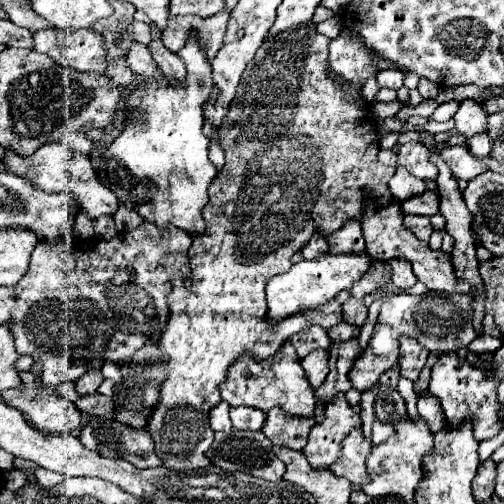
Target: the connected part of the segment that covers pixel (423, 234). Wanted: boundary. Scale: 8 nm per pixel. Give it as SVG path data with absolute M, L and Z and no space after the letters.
M404 216L404 228L410 230L418 240L428 240L432 234L432 224L426 216Z

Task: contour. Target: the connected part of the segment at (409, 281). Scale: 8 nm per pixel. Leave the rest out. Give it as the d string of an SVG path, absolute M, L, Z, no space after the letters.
M392 258L392 260L384 260L386 268L390 270L390 280L394 282L396 288L410 288L416 282L416 276L412 272L412 266L408 264L408 260L402 258Z

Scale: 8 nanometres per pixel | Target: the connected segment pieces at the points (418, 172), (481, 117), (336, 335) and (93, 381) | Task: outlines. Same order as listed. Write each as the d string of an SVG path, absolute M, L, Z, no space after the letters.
M406 142L400 146L398 152L398 162L416 178L420 180L428 180L428 178L436 178L436 166L430 164L428 160L428 148L420 142Z
M464 100L464 102L460 102L458 112L454 114L456 132L464 134L466 138L470 138L474 134L482 134L482 132L486 132L486 118L488 118L488 112L484 110L484 106L480 102Z
M340 322L328 330L328 336L332 342L348 342L360 334L360 326L350 322Z
M88 372L88 374L84 374L84 376L80 376L78 380L76 380L76 392L80 394L80 396L86 396L86 394L94 394L96 390L98 390L98 386L102 384L102 374L100 372Z

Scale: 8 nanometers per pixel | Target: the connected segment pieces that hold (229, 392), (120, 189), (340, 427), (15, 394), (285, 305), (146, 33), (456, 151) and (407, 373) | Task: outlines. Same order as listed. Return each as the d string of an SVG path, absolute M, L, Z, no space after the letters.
M286 344L274 358L268 360L236 360L228 370L226 382L220 386L222 400L230 406L252 406L252 408L282 408L286 416L310 418L314 416L314 388L304 380L304 370L300 368L300 358L296 356L292 344Z
M194 38L186 42L186 46L178 52L178 56L184 58L188 72L184 82L172 86L168 84L166 78L142 78L142 76L134 78L134 82L130 84L130 94L124 100L124 104L130 106L126 128L104 152L106 162L98 170L98 176L102 184L108 186L118 196L120 204L136 210L146 222L154 224L160 230L166 230L168 226L176 226L188 232L192 238L198 238L204 234L202 208L208 202L208 186L218 174L218 170L208 158L208 138L202 134L202 124L204 124L202 106L208 98L214 98L218 90L212 84L210 62L204 58L204 52L200 50Z
M338 392L324 410L324 420L320 426L314 426L304 446L304 456L308 458L314 470L330 468L342 454L342 442L352 428L360 428L362 420L348 404L344 392Z
M22 372L20 380L22 384L18 388L2 392L2 400L20 410L38 430L48 434L68 434L82 424L82 412L78 412L76 404L62 396L46 396L46 392L34 388L36 382L30 372Z
M324 254L316 260L302 260L290 268L286 274L274 276L266 284L266 296L268 296L268 324L278 324L292 314L296 314L302 306L320 306L330 302L338 292L350 290L356 280L362 278L362 274L370 268L368 256L360 254Z
M134 22L134 32L132 32L132 38L134 38L136 42L142 42L144 46L148 46L148 44L150 44L150 40L152 40L150 30L152 30L152 26L150 26L150 24L144 24L144 22Z
M466 144L448 146L448 148L440 150L440 154L444 156L446 164L450 166L450 170L452 170L452 174L456 178L472 180L474 176L486 172L486 164L480 158L476 158Z
M402 338L400 344L402 344L400 346L400 364L398 364L400 374L404 378L416 382L430 352L426 348L422 348L414 338Z

